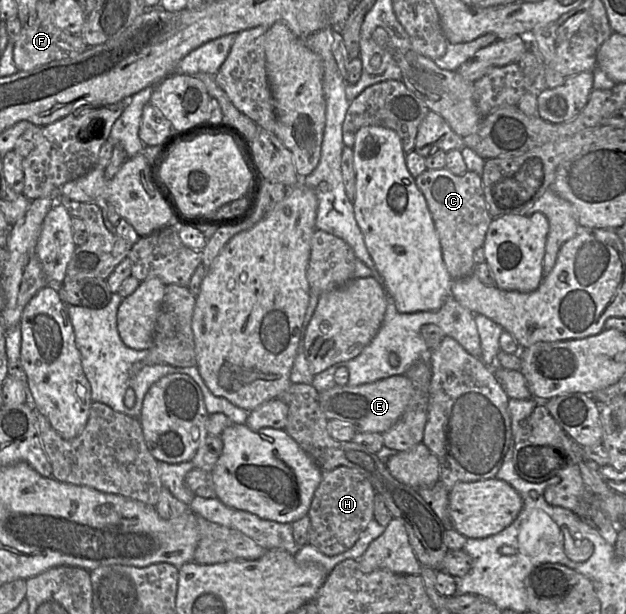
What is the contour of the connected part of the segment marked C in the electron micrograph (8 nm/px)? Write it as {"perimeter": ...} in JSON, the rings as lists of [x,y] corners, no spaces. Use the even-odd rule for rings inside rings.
{"perimeter":[[[426,169],[415,178],[415,183],[424,195],[439,238],[445,266],[453,279],[472,274],[475,262],[474,251],[483,246],[487,229],[492,222],[483,192],[481,177],[466,171],[455,175],[448,169]]]}

